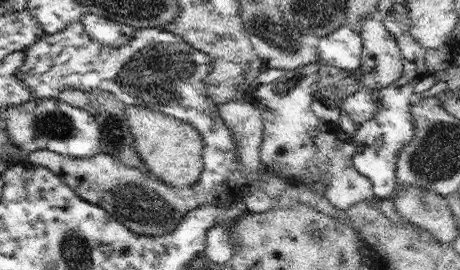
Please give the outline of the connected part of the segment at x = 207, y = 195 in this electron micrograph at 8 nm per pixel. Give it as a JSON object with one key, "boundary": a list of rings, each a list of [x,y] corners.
{"boundary":[[[81,20],[71,22],[56,34],[46,33],[24,52],[27,57],[21,66],[19,77],[24,86],[32,92],[32,100],[60,100],[60,92],[66,90],[66,87],[85,93],[101,89],[114,94],[124,105],[144,106],[189,123],[196,128],[203,140],[203,169],[193,193],[197,206],[205,203],[212,206],[228,206],[244,197],[248,183],[243,170],[236,162],[235,138],[220,118],[219,105],[212,104],[212,100],[208,100],[206,94],[206,80],[213,67],[213,60],[209,54],[196,50],[193,44],[162,28],[138,29],[130,42],[116,48],[108,48],[86,34]]]}

